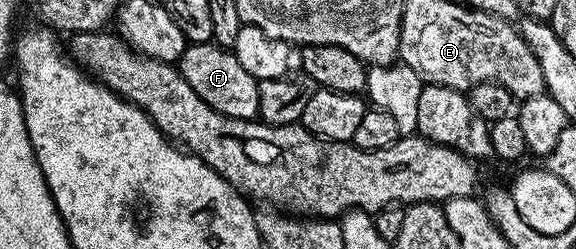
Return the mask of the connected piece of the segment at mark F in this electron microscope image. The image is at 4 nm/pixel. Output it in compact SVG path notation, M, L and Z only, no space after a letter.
M213 41L193 42L182 52L178 68L186 84L190 84L190 88L194 88L194 92L198 92L198 96L202 96L202 100L210 104L210 108L231 118L252 120L259 115L259 81L250 76L250 72L246 72L242 64L238 64L238 56L233 54L231 49L218 46Z

